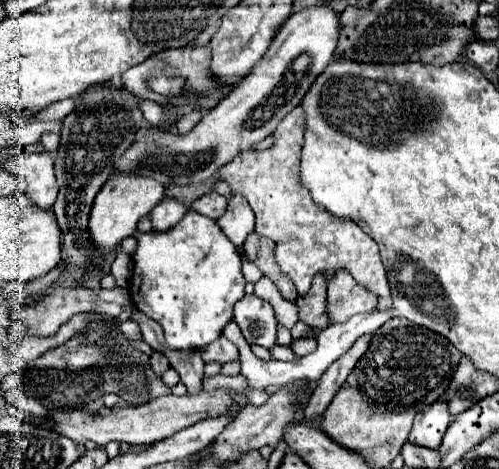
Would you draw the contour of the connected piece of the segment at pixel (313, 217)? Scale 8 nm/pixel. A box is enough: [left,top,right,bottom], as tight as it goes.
[218,108,392,310]

